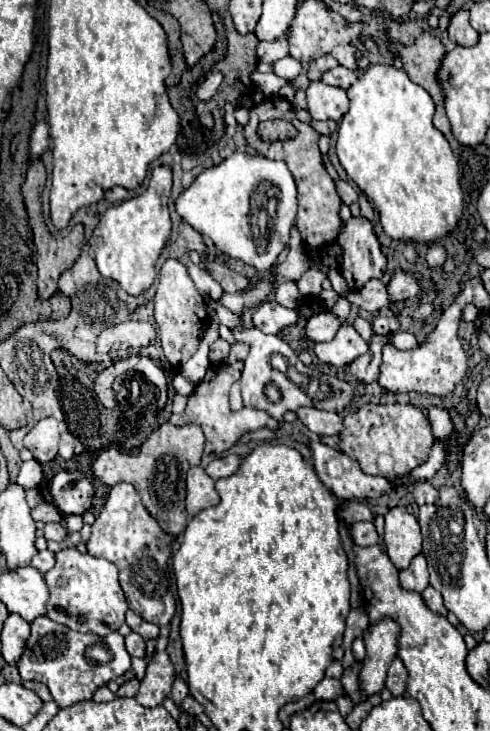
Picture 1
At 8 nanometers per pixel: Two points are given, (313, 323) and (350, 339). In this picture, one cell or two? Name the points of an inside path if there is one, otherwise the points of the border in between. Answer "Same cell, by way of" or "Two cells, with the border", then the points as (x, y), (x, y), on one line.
Two cells, with the border (316, 343), (329, 342), (330, 340), (333, 340), (336, 337), (336, 334), (339, 332), (339, 329), (343, 327), (345, 323)

